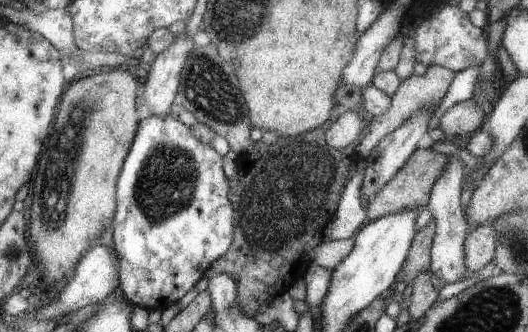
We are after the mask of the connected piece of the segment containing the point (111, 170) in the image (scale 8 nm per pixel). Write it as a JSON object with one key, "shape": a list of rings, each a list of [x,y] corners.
{"shape":[[[111,69],[105,74],[75,78],[61,95],[52,133],[44,142],[45,158],[41,156],[41,162],[37,162],[29,206],[29,234],[37,256],[36,268],[49,286],[77,266],[77,258],[88,252],[91,243],[99,242],[105,226],[114,220],[115,178],[137,128],[135,90],[137,82],[127,70]]]}

